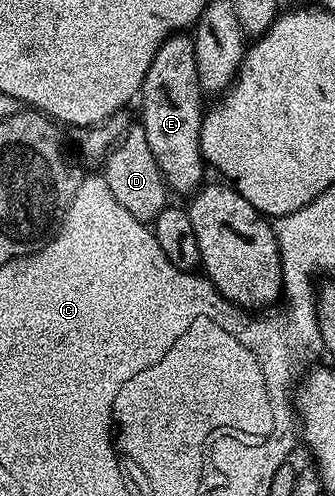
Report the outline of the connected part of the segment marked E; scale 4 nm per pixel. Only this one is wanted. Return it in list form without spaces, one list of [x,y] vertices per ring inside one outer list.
[[[185,32],[167,37],[154,52],[152,67],[144,75],[140,90],[142,118],[140,124],[146,132],[152,159],[160,167],[160,175],[166,181],[171,194],[190,195],[203,184],[202,169],[202,118],[204,116],[204,94],[198,82],[196,51],[193,36]]]

